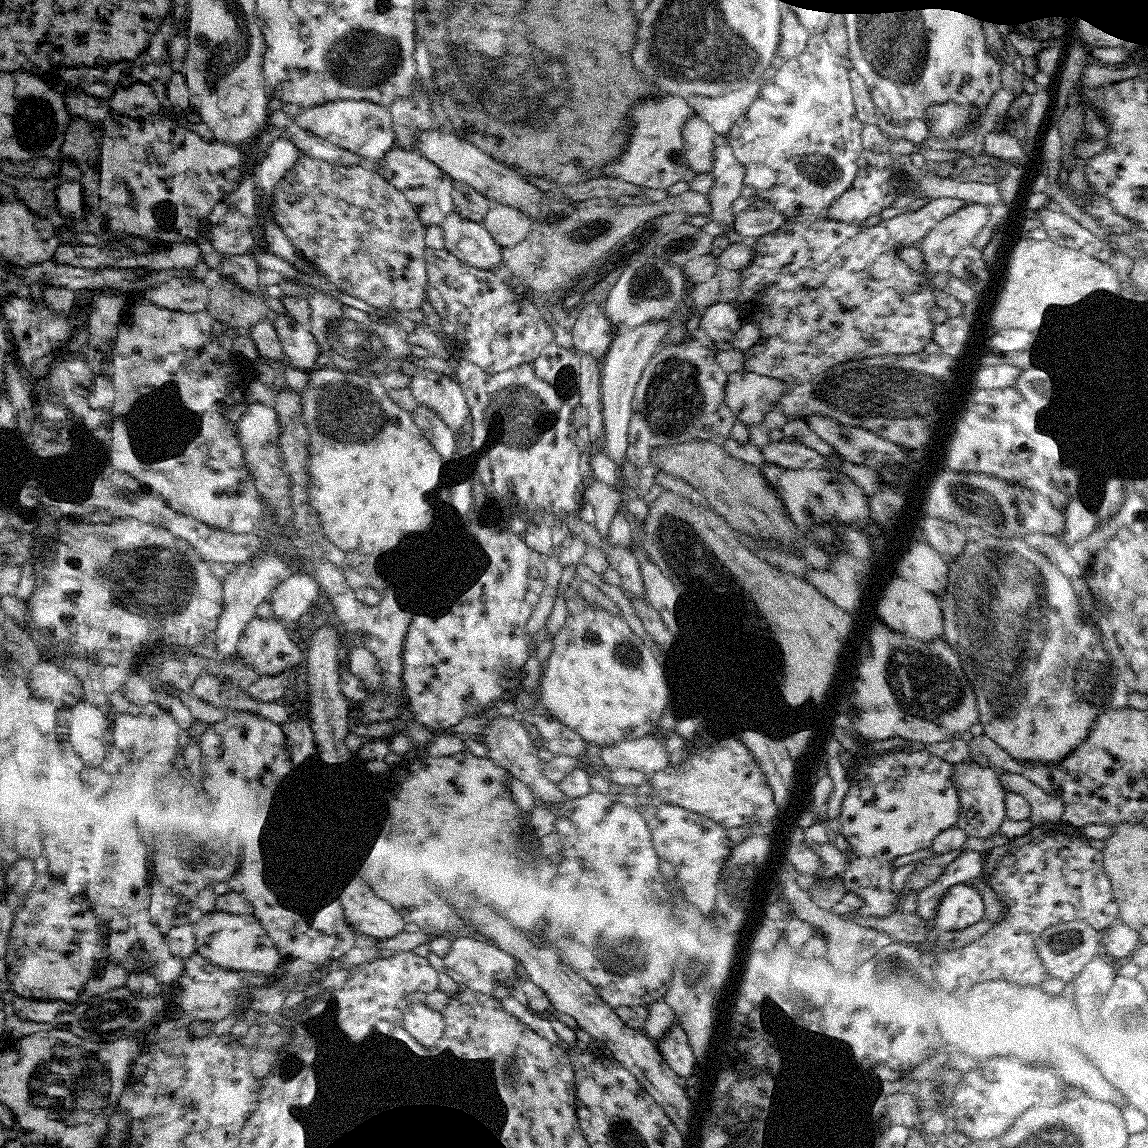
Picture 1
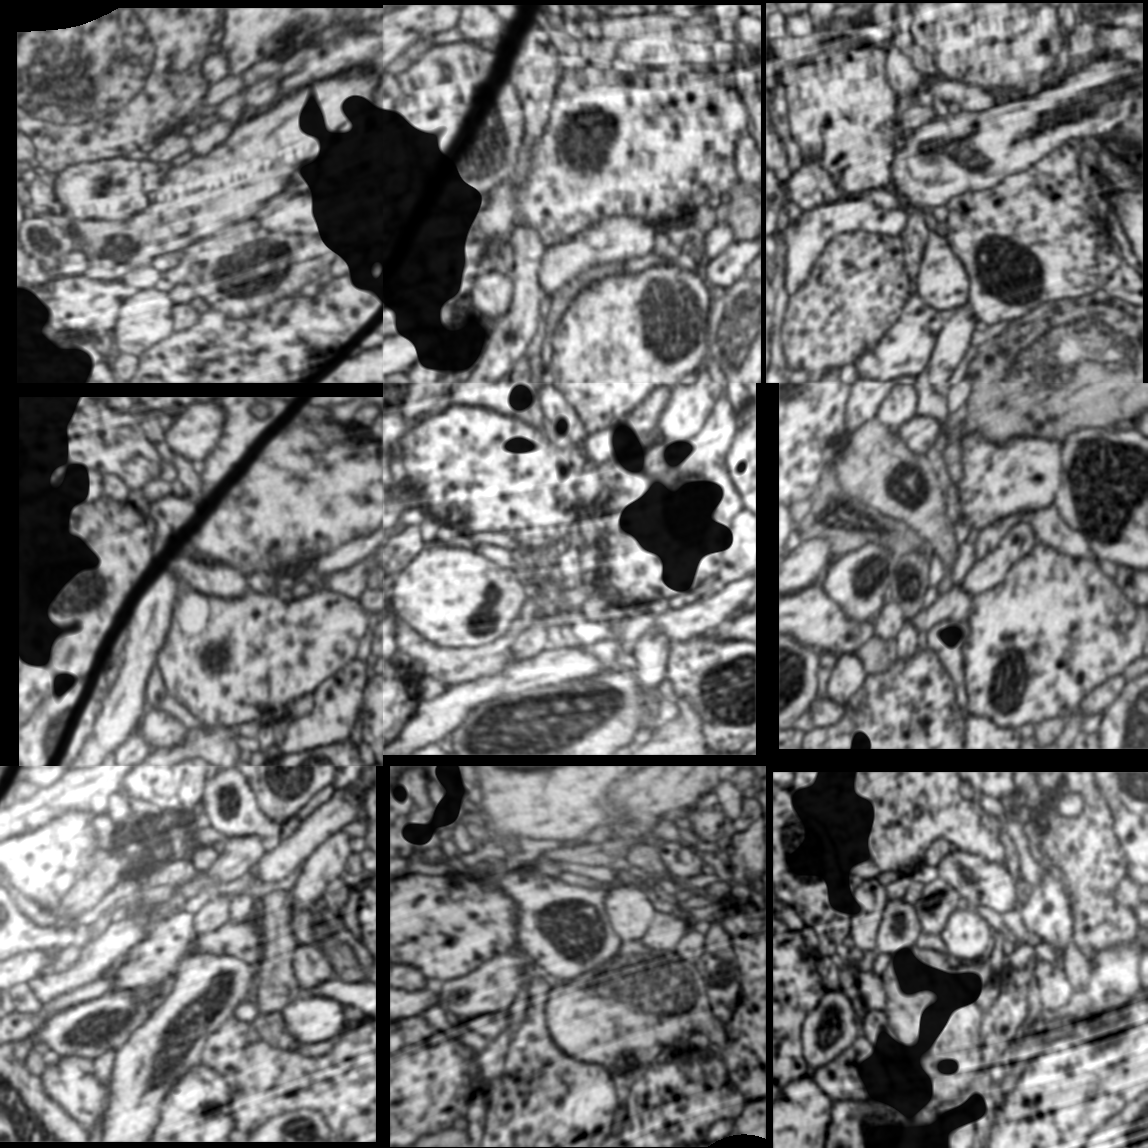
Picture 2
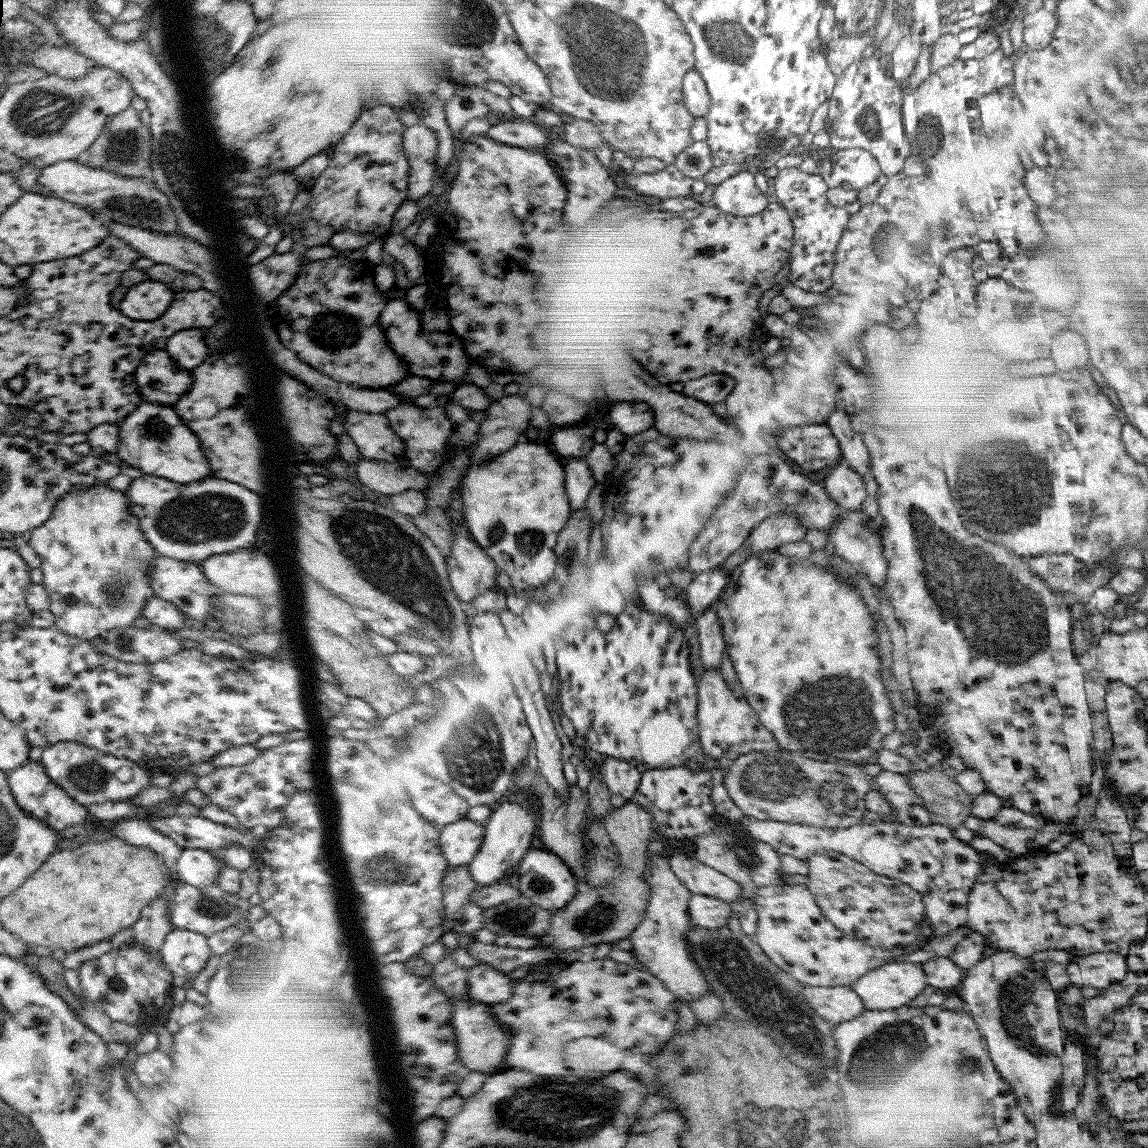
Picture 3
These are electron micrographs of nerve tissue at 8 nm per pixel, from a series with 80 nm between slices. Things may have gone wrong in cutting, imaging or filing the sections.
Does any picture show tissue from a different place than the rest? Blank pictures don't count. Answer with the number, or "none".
none

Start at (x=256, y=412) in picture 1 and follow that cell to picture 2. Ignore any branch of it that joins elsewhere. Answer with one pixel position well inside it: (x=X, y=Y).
(x=617, y=239)

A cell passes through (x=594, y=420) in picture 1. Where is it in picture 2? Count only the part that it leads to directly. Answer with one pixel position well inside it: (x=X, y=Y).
(x=681, y=625)

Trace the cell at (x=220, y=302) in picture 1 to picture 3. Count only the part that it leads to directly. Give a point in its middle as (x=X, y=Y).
(x=947, y=803)

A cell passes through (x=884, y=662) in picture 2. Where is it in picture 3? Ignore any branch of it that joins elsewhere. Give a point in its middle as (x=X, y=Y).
(x=457, y=885)

